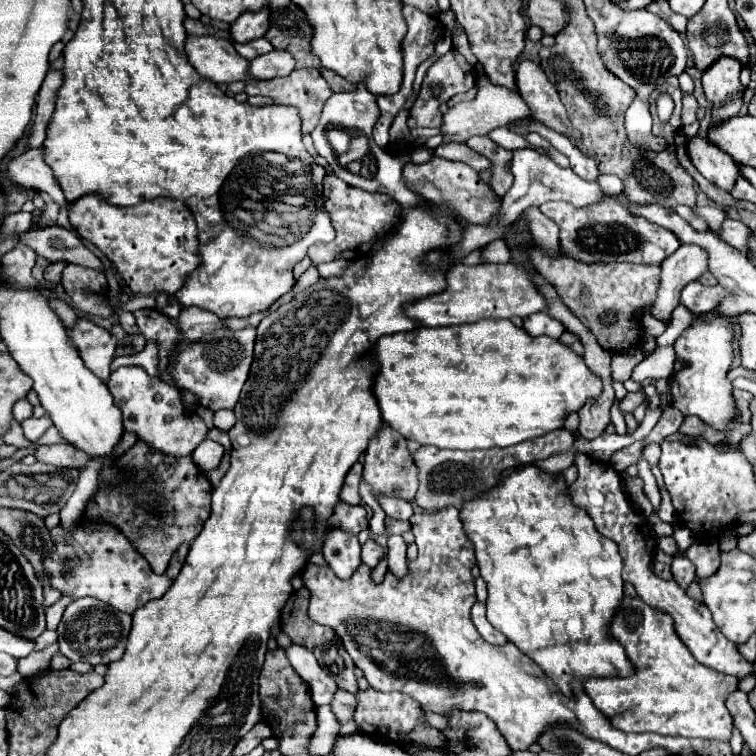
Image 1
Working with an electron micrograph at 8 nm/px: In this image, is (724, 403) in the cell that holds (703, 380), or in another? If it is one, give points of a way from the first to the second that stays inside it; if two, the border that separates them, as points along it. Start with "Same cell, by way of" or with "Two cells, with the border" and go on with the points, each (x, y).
Same cell, by way of (717, 390)

